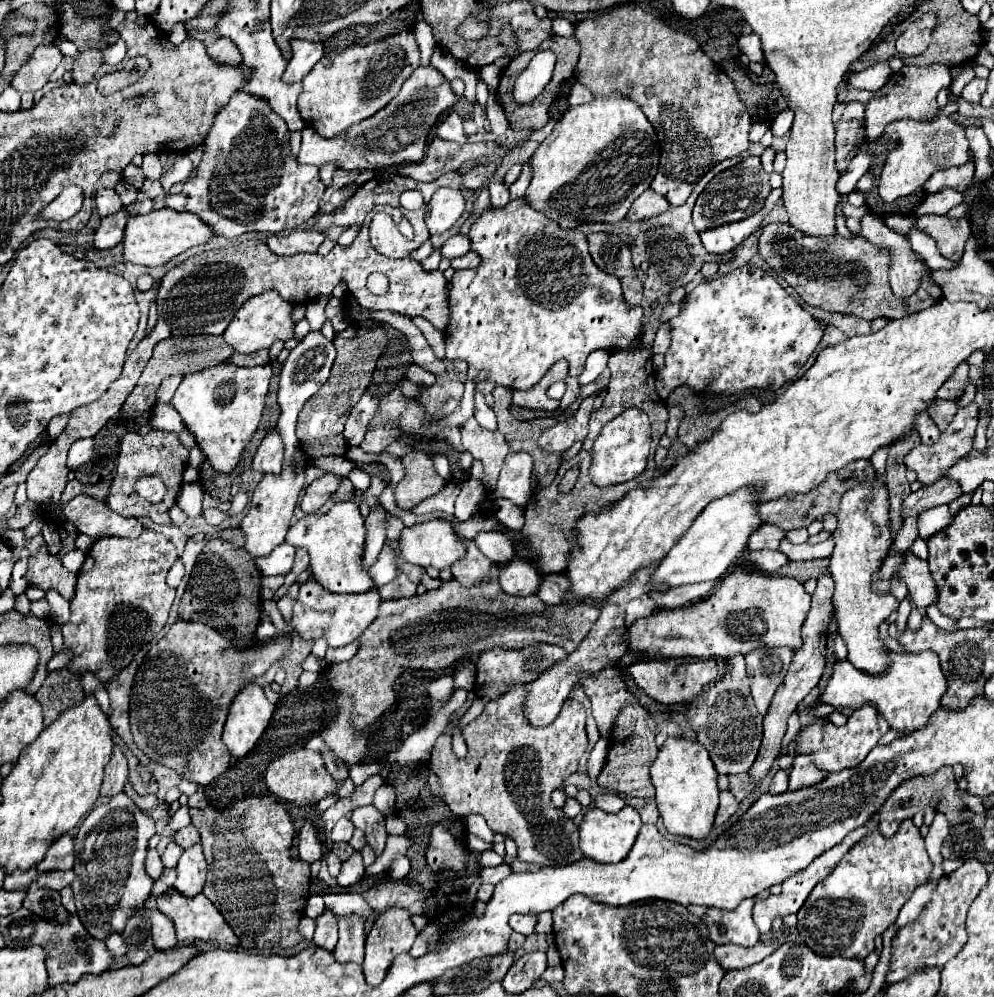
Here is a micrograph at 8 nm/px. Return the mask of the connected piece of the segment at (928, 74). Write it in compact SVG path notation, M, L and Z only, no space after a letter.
M931 64L927 68L919 66L903 66L899 72L891 74L887 84L873 94L869 104L865 106L865 134L869 140L877 140L885 126L897 118L911 120L931 120L939 114L937 92L941 86L949 86L949 68L945 64Z

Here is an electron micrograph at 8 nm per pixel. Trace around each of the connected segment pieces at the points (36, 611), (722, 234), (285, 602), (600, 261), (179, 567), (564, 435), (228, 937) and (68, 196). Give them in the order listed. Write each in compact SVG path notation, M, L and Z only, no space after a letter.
M45 599L34 601L31 603L31 612L40 619L50 616L50 606Z
M781 188L773 190L769 194L769 198L765 200L765 208L757 216L749 216L741 222L733 222L727 226L719 226L719 228L711 228L707 232L701 232L701 242L703 242L705 250L711 254L731 252L737 244L741 244L749 234L753 234L761 226L763 216L769 214L769 210L781 200L781 194L783 194Z
M293 584L293 586L289 588L289 592L277 602L277 608L281 610L281 614L283 614L283 618L285 618L287 624L289 624L289 620L291 620L291 608L293 608L293 604L295 604L295 600L297 600L297 592L299 592L299 584Z
M611 234L587 236L593 262L607 274L613 274L623 284L623 294L629 304L639 304L643 298L643 284L631 264L631 250L619 238Z
M179 558L171 567L171 570L169 570L169 576L167 576L167 584L169 584L171 588L177 588L177 586L179 586L179 582L182 581L184 574L185 568L181 559Z
M595 394L585 398L581 402L579 410L571 418L545 430L539 438L539 446L547 452L563 452L563 450L571 448L575 442L583 442L587 438L587 424L589 424L591 406L593 406L595 398L597 398Z
M171 890L171 892L157 898L157 908L173 920L175 930L177 930L177 938L181 944L211 942L215 946L239 946L239 938L233 934L231 926L225 922L221 912L203 894L199 894L195 898L185 898L179 892Z
M67 186L41 214L45 220L67 220L79 212L83 204L83 190L79 186Z

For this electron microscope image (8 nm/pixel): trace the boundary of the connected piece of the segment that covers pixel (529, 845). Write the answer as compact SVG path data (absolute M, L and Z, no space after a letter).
M515 686L505 696L485 704L483 714L463 728L469 750L465 758L457 758L451 750L451 736L441 734L431 752L431 766L441 780L443 800L455 816L465 818L469 814L481 814L493 832L501 832L517 842L521 862L535 862L539 866L567 866L583 860L583 852L579 852L579 830L573 822L569 822L561 808L553 806L551 792L561 788L563 782L579 768L579 760L589 744L585 732L587 714L581 702L567 700L553 724L535 728L523 714L523 698L525 686Z

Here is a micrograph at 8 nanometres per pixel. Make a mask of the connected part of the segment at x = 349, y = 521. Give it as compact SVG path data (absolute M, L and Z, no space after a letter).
M355 502L333 504L333 508L331 508L325 516L321 516L321 514L309 514L309 516L301 518L295 526L289 528L285 542L291 544L291 546L303 546L303 548L307 548L307 552L309 552L309 556L311 556L311 572L313 572L315 580L317 580L323 588L327 588L329 592L343 594L343 592L367 592L367 590L377 588L375 582L373 582L373 578L369 576L369 570L363 568L365 518L361 516L359 506L357 506Z

